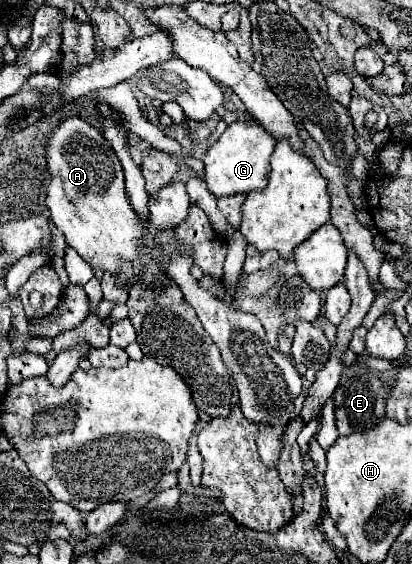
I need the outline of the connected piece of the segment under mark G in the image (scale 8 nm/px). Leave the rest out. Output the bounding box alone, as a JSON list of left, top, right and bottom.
[205,117,275,197]

